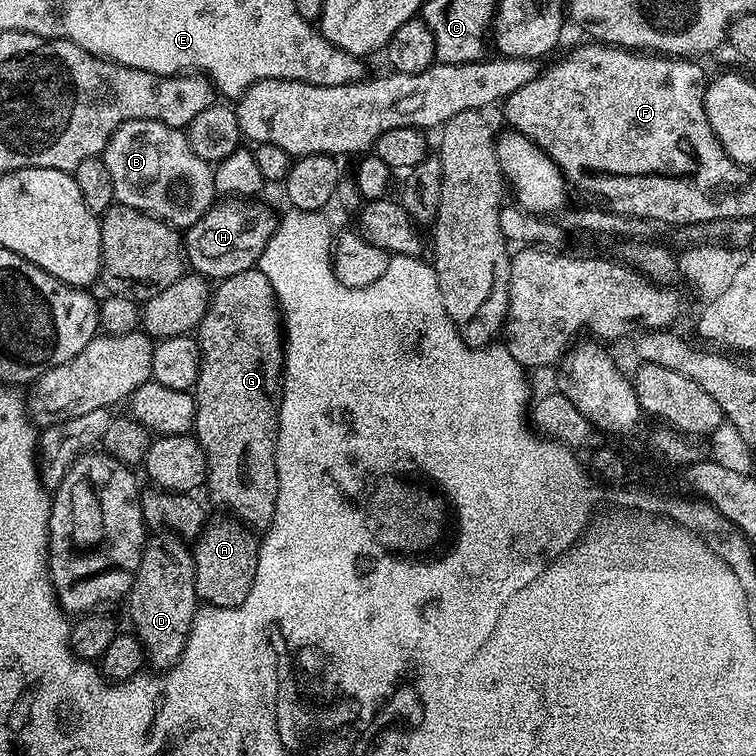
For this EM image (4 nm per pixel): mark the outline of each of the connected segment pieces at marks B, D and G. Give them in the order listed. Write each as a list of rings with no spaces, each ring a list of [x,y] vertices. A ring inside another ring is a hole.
[[[132,119],[114,132],[100,158],[106,162],[106,168],[114,180],[117,203],[149,213],[178,230],[186,230],[195,225],[216,202],[218,193],[215,169],[211,163],[192,152],[187,133],[183,129],[166,126],[152,119]]]
[[[175,534],[153,535],[145,543],[140,569],[126,597],[128,616],[136,627],[134,635],[143,645],[147,663],[152,663],[156,670],[173,668],[179,662],[198,611],[192,554],[193,549]]]
[[[259,267],[219,281],[198,329],[200,373],[196,379],[194,435],[208,457],[206,489],[216,504],[253,530],[267,529],[278,498],[276,451],[280,438],[280,393],[284,370],[282,317],[276,295]]]

